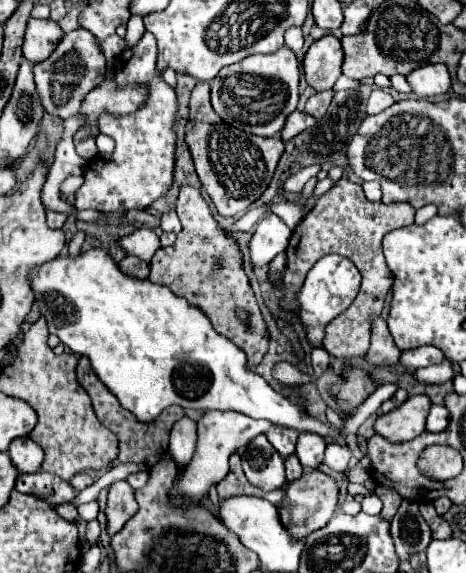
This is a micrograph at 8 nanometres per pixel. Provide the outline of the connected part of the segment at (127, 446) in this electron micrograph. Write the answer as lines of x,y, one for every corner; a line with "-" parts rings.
81,357
79,363
77,363
77,381
79,381
79,385
83,385
83,389
91,397
93,409
95,409
95,415
99,417
99,421
107,429
111,429
111,433
115,433
119,437
119,457
117,459
121,463
145,463
149,457
161,457
161,455
167,453
169,431
181,419
181,409
179,407
167,407
159,415
159,419
155,419
153,423
139,423
127,409
121,407
117,397
99,381
99,377
91,371
85,357

